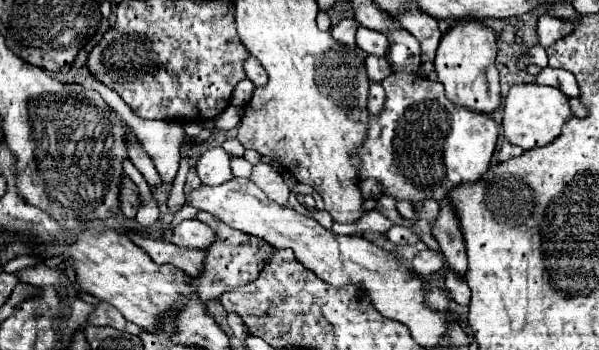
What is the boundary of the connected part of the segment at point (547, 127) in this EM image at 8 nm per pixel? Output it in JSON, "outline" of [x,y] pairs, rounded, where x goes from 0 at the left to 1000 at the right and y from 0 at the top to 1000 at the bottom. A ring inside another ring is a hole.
{"outline":[[[858,243],[841,289],[841,340],[838,340],[838,369],[845,397],[855,414],[865,414],[871,426],[895,426],[918,414],[935,380],[945,346],[952,346],[958,329],[952,317],[948,277],[922,249],[912,243]]]}

